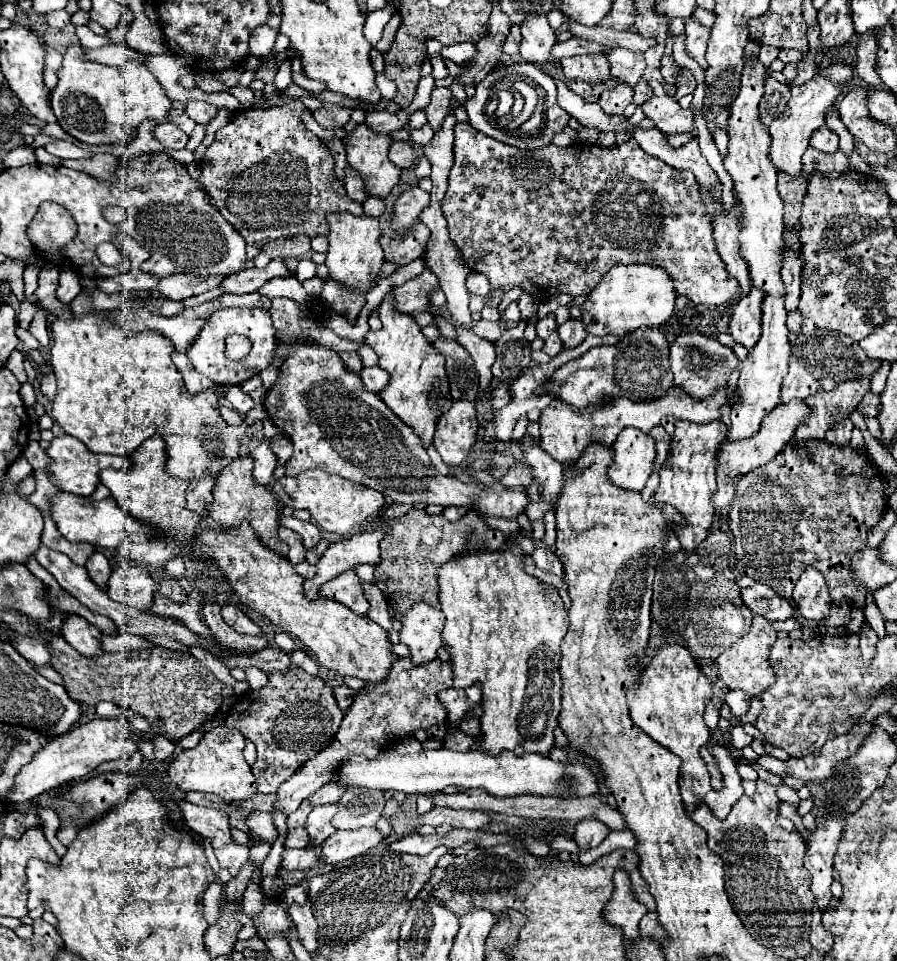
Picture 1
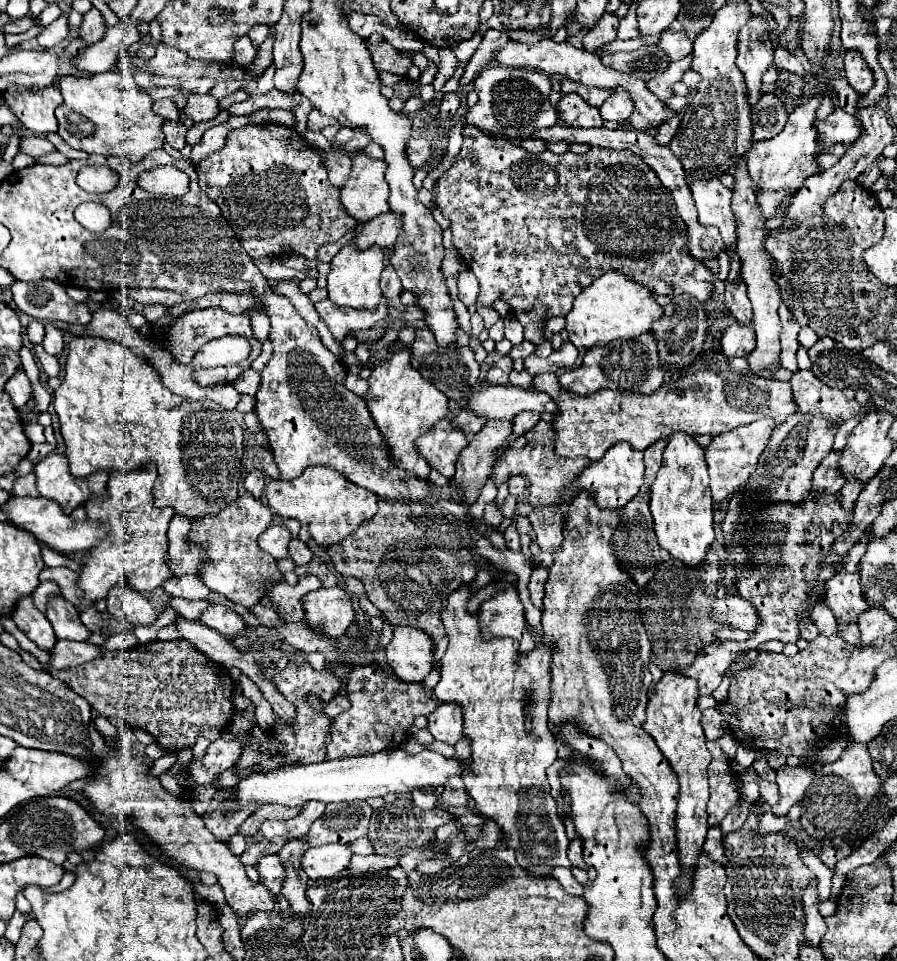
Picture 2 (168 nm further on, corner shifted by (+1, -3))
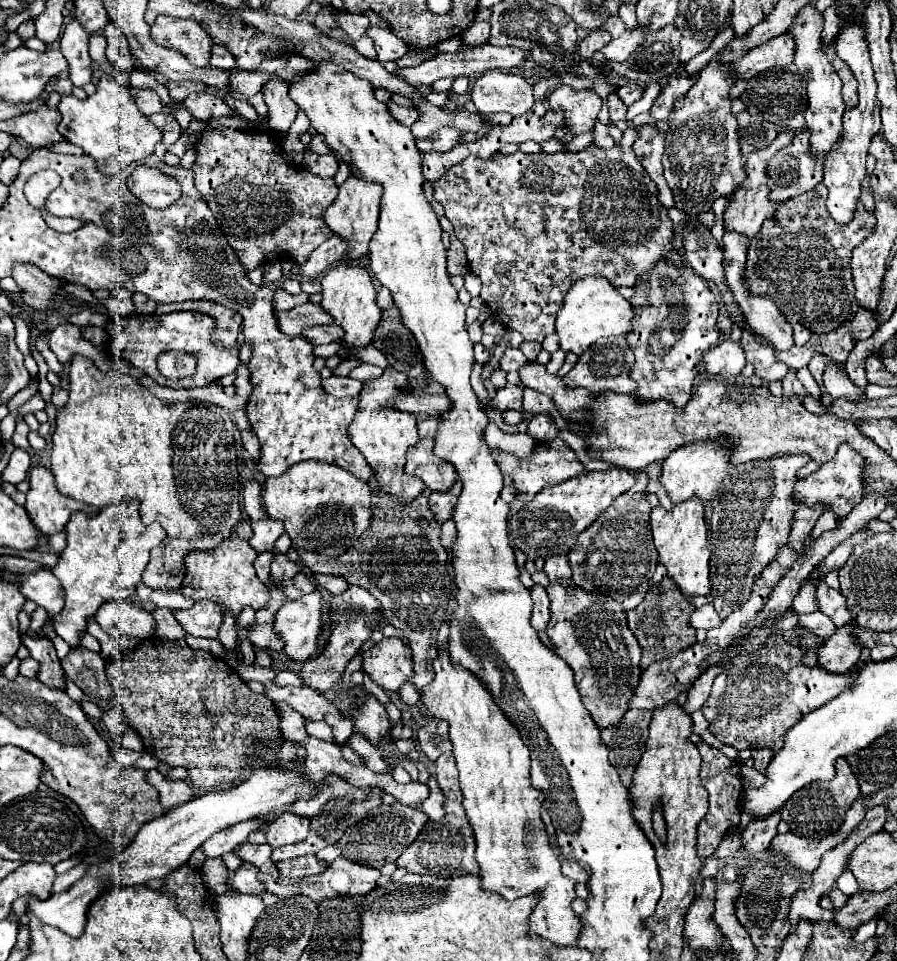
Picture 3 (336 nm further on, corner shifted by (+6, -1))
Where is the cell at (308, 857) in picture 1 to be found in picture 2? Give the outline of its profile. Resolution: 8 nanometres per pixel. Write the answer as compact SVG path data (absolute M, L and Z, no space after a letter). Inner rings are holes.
M265 855L257 863L257 873L259 873L263 885L269 887L269 891L273 891L273 895L281 893L283 881L285 881L285 871L287 869L283 867L279 855Z

